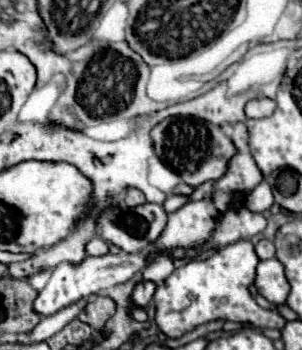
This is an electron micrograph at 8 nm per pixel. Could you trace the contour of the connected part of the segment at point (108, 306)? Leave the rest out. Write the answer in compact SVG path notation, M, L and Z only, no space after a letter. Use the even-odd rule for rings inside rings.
M94 296L94 298L98 298L98 304L90 304L82 312L82 322L90 324L96 330L102 330L104 324L106 324L106 320L114 314L116 304L110 298L106 298L106 296ZM88 310L92 310L92 312L88 312Z

